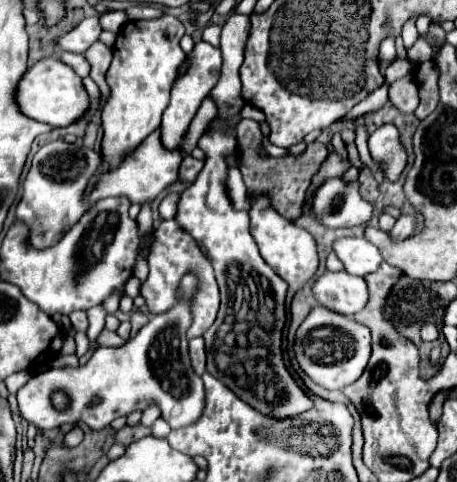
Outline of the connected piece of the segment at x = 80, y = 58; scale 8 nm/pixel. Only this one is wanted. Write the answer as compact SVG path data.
M63 51L63 53L59 53L59 59L65 61L65 63L69 63L69 65L75 69L75 73L77 73L79 77L87 77L89 71L91 71L91 65L89 65L89 61L85 59L85 55Z

